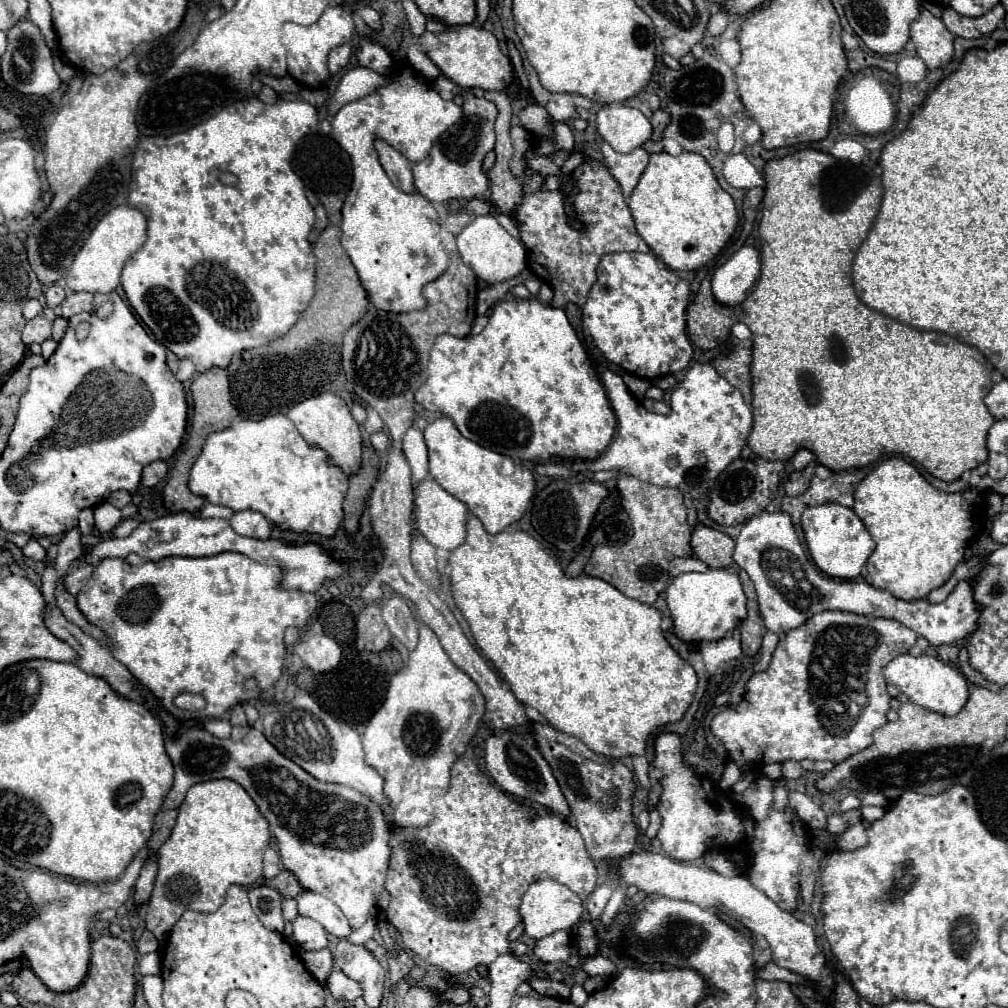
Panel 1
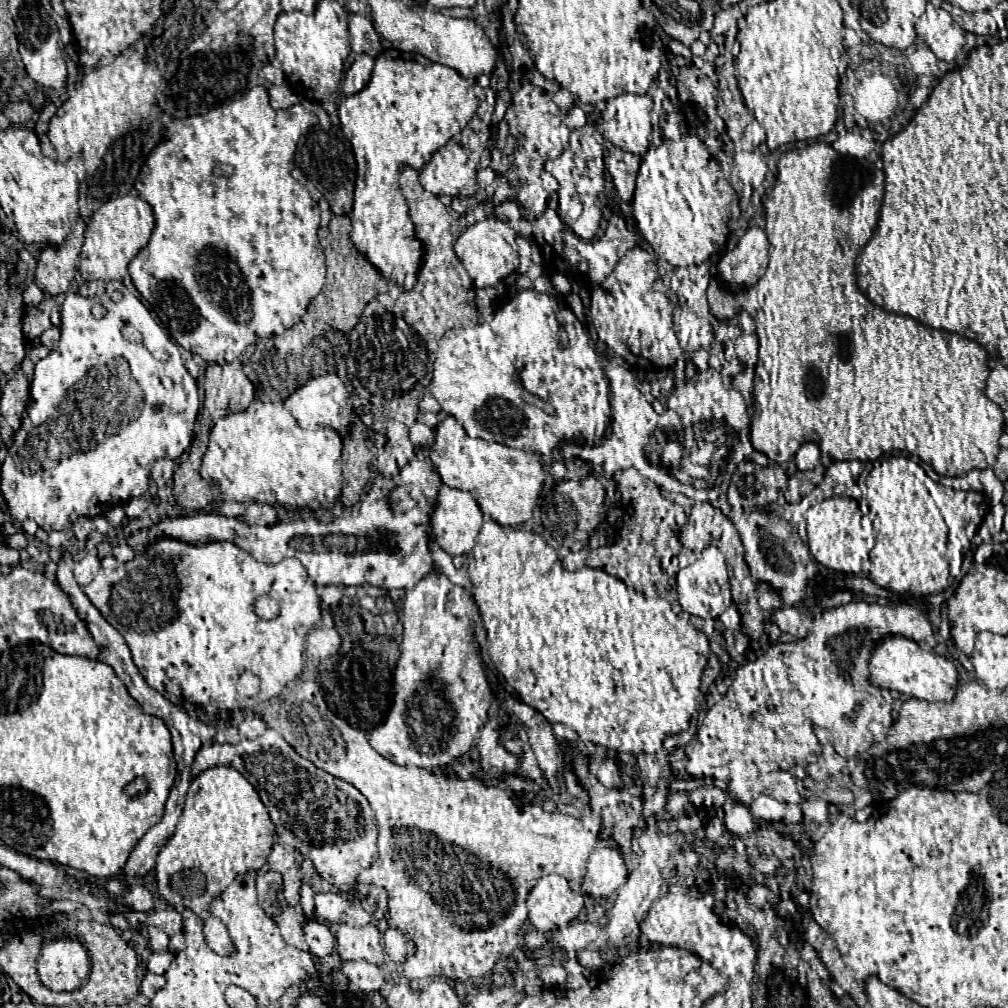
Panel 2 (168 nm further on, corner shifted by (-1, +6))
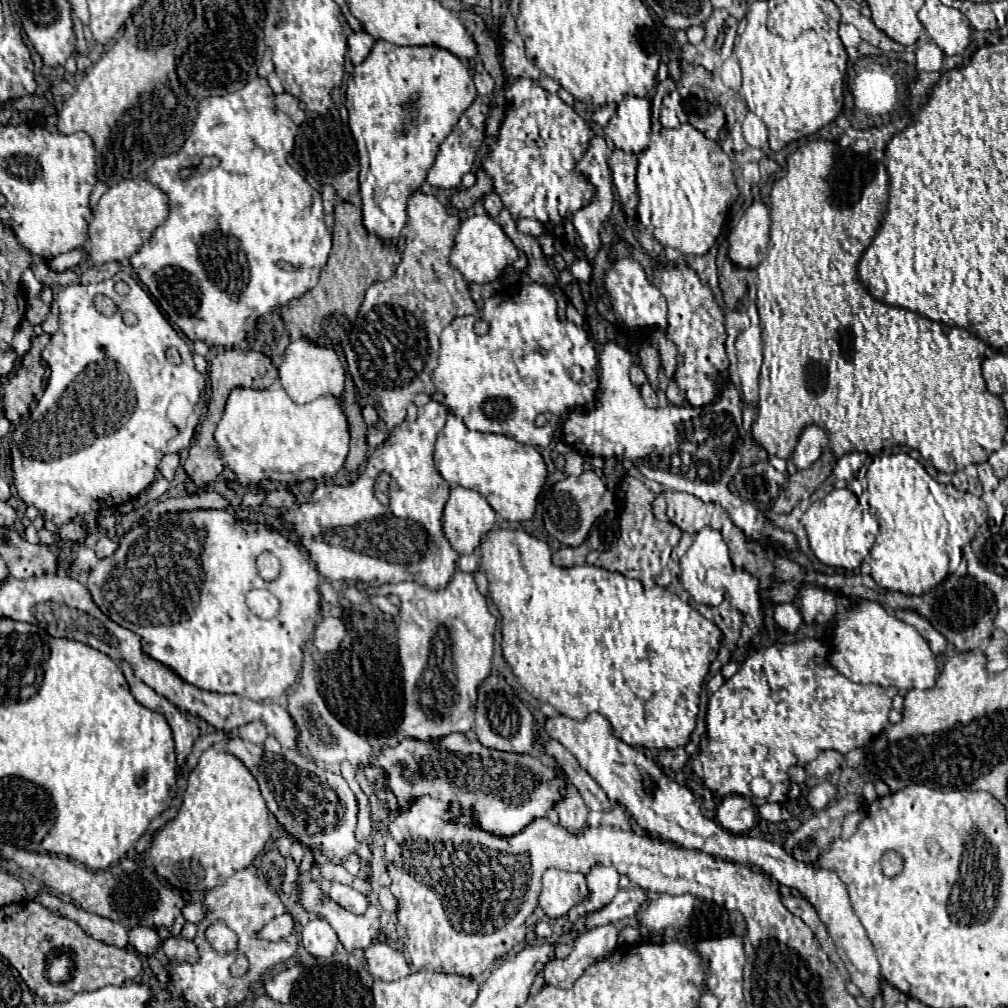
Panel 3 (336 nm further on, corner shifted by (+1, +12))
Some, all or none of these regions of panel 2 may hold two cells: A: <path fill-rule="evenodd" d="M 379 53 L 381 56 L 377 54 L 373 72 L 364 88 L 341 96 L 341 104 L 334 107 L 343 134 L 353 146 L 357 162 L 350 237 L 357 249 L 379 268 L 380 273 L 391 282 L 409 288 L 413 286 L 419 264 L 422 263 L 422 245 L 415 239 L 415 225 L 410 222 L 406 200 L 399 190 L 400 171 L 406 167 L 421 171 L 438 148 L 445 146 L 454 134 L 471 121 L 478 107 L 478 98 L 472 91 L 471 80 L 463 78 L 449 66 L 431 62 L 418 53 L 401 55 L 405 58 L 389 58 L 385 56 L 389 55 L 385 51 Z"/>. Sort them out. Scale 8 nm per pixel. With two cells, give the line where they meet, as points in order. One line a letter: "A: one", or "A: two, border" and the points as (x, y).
A: one

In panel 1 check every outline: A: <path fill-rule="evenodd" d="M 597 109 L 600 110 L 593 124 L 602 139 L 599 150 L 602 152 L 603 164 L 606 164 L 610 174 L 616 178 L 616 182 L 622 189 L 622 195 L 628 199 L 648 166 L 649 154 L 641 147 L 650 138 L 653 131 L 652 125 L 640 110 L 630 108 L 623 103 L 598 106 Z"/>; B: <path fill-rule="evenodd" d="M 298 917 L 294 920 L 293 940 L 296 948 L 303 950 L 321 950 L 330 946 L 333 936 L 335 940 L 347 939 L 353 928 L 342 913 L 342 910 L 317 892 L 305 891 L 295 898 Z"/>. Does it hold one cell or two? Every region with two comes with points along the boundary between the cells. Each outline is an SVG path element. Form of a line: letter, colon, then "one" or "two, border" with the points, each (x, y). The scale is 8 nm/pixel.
A: two, border (602, 140), (621, 153), (630, 151), (634, 147), (640, 147)
B: two, border (299, 916), (303, 915), (315, 919), (330, 938)

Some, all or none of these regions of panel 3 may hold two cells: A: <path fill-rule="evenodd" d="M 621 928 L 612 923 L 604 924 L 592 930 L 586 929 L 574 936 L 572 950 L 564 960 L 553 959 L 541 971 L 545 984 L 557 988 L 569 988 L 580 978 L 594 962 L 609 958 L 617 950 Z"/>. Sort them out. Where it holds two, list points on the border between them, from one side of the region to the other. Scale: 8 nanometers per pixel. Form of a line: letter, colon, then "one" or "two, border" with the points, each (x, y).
A: one

